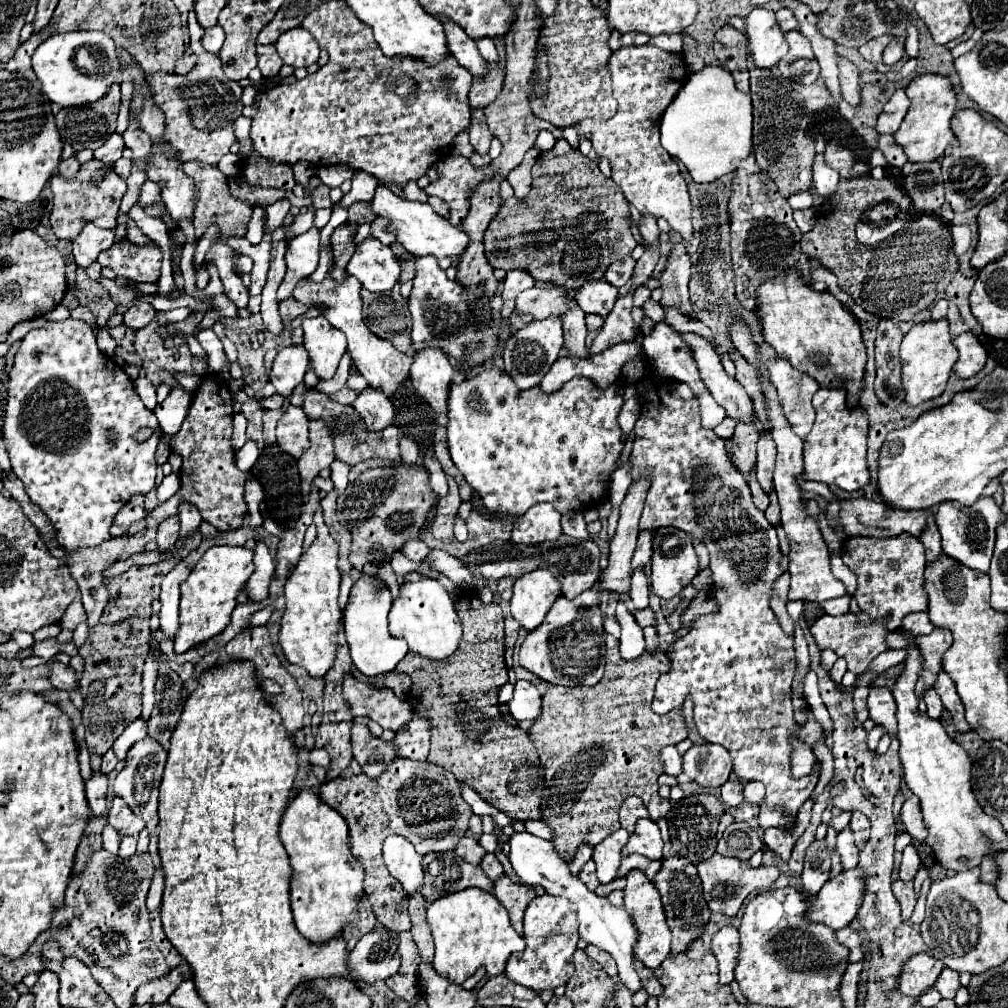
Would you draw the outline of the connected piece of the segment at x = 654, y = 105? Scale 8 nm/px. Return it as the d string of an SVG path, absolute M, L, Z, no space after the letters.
M652 45L642 47L622 47L610 57L610 73L614 77L616 87L616 101L618 101L618 113L610 119L600 123L592 133L592 145L600 157L608 157L612 163L612 181L622 189L624 197L630 205L634 205L640 213L650 213L654 217L664 217L674 231L682 235L684 241L692 239L692 205L690 195L686 189L686 181L680 175L678 163L662 149L660 145L660 117L664 109L670 105L670 101L676 97L684 81L688 79L686 63L682 55L674 55L668 51L662 51Z

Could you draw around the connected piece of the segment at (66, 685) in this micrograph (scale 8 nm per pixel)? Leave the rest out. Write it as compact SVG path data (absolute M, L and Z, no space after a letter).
M52 661L50 665L52 673L50 673L50 681L56 689L64 689L64 691L74 691L78 689L78 677L76 671L68 665L62 665L58 661Z

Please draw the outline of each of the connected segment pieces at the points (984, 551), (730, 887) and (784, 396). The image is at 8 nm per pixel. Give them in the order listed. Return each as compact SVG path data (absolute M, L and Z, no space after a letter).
M980 497L980 501L976 501L972 507L964 507L960 503L942 503L936 513L936 525L942 535L944 553L962 565L982 573L988 573L990 569L990 559L996 543L996 527L1000 523L1004 523L1004 515L992 497Z
M716 853L712 859L702 861L698 865L698 875L702 879L704 899L706 899L708 907L710 907L710 911L722 913L726 917L734 917L740 911L740 905L748 897L748 893L752 893L754 889L770 887L778 879L780 869L774 867L774 865L772 867L766 867L766 865L750 867L746 861L740 861L736 857L726 857L726 855Z
M780 357L768 361L766 365L768 379L776 387L786 421L792 425L792 431L804 439L814 425L812 395L818 391L816 381L810 375L796 371L788 361Z

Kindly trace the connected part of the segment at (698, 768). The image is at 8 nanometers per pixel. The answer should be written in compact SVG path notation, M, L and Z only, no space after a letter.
M692 745L682 759L684 773L705 788L721 787L732 773L732 759L720 745Z

